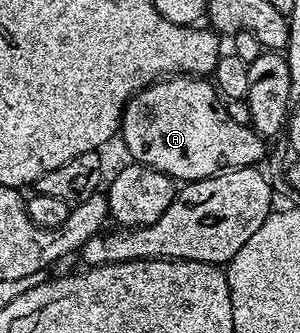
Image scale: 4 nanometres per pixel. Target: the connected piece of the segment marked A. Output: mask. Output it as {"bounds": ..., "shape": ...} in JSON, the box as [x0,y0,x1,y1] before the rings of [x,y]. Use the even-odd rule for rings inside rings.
{"bounds":[122,75,265,183],"shape":[[[168,75],[140,89],[123,107],[122,137],[124,147],[131,152],[132,162],[161,171],[179,183],[200,181],[229,169],[258,166],[265,145],[264,138],[250,125],[233,123],[233,119],[229,119],[229,111],[217,96],[214,84],[199,75]]]}

